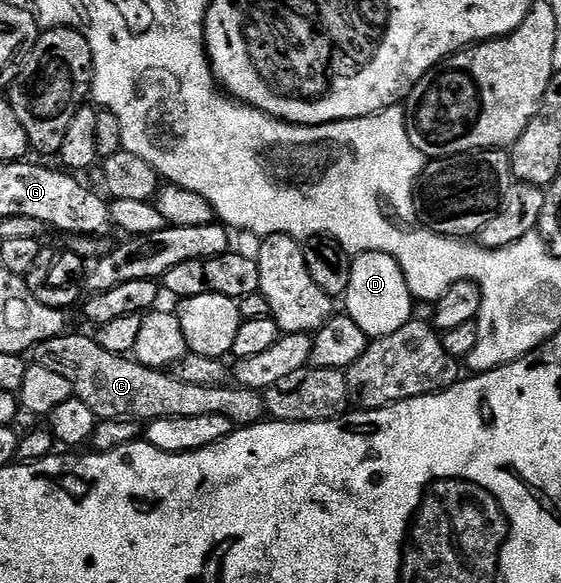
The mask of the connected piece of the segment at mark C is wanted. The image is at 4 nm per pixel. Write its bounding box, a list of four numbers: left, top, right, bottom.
[33,334,264,428]

